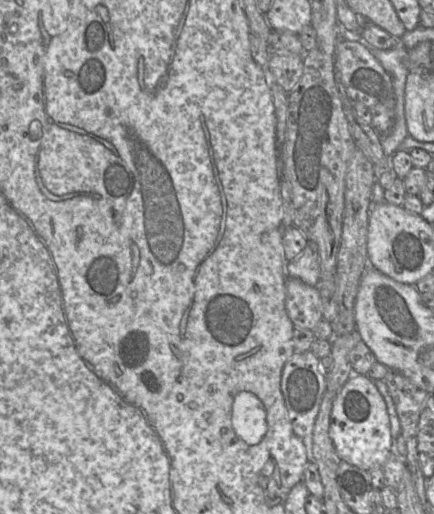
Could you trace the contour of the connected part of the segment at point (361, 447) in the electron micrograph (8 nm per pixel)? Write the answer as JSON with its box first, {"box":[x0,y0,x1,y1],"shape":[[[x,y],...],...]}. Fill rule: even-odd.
{"box":[329,374,391,471],"shape":[[[354,374],[337,393],[331,409],[329,436],[342,461],[366,471],[379,467],[383,469],[383,465],[391,455],[390,419],[383,396],[368,376]]]}

